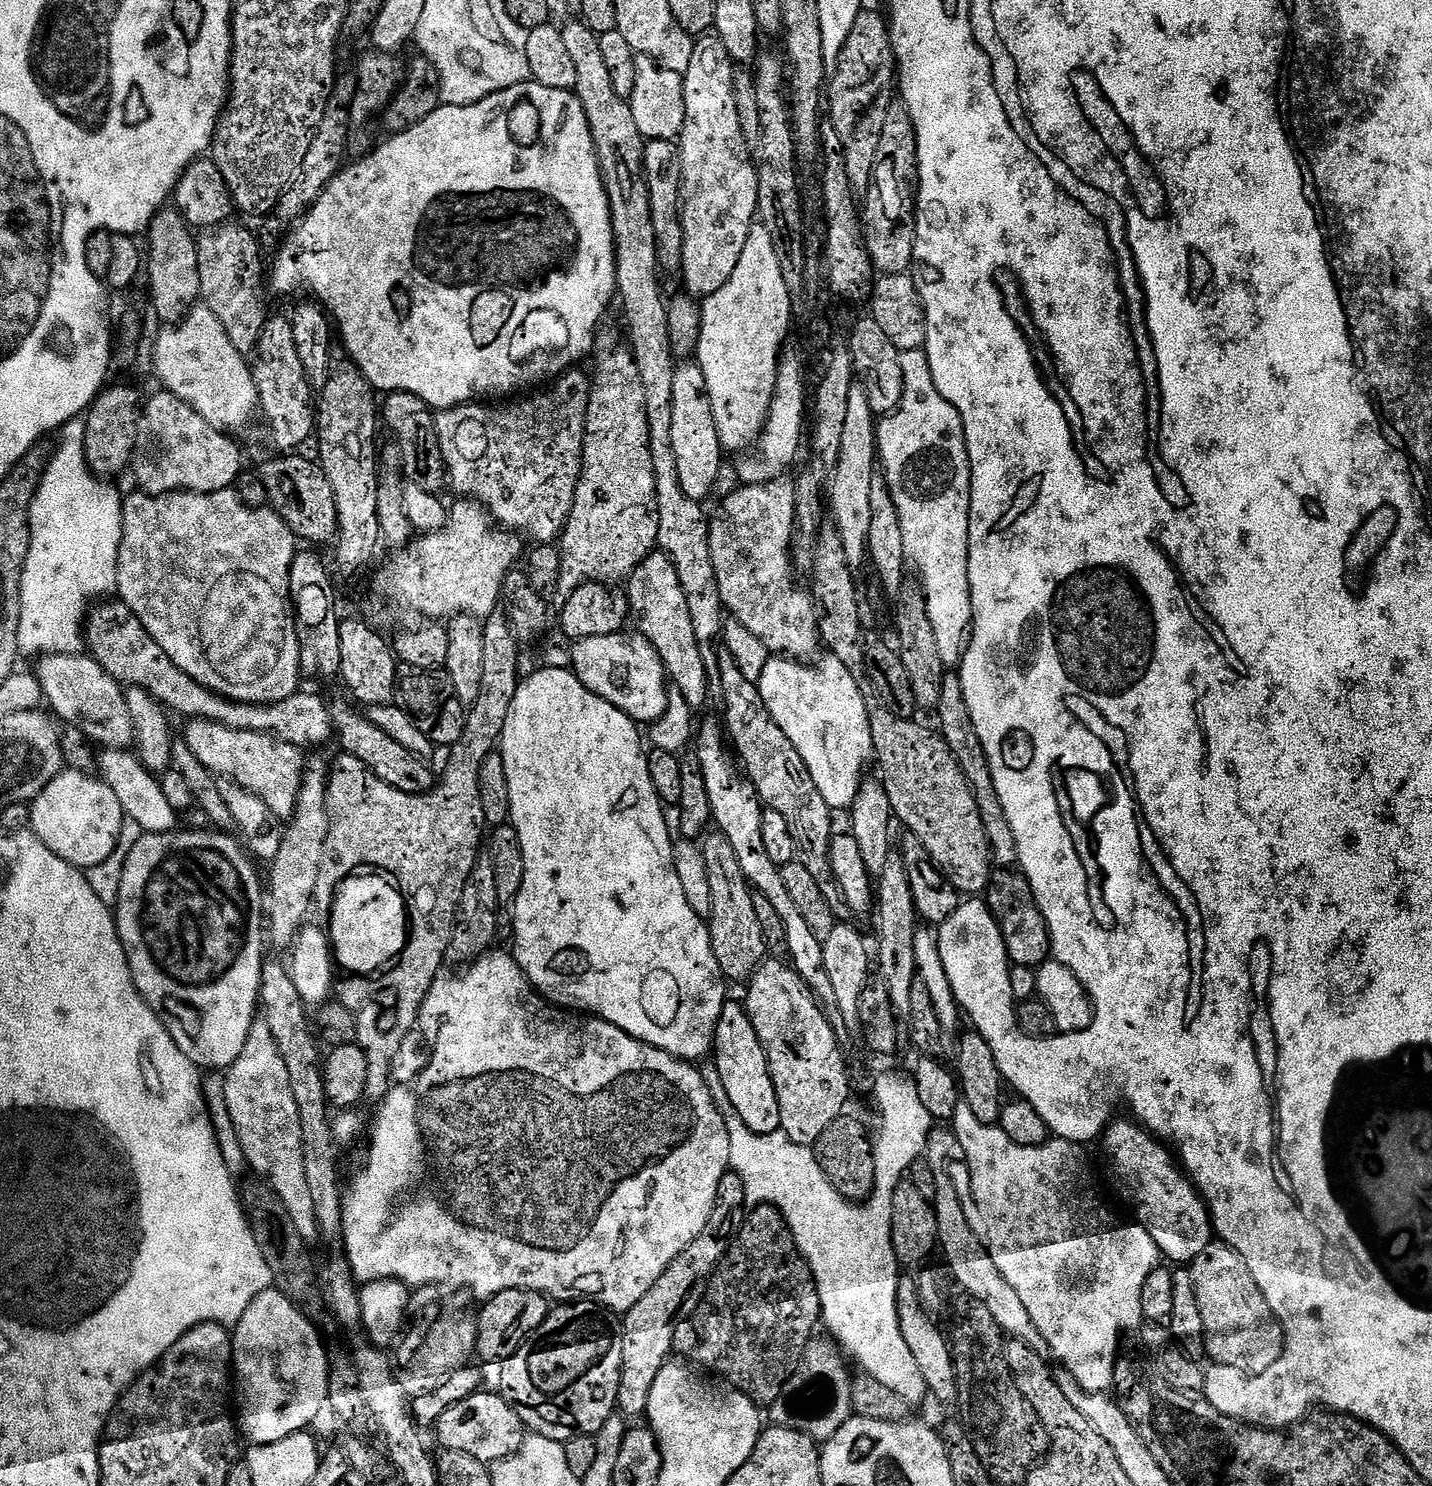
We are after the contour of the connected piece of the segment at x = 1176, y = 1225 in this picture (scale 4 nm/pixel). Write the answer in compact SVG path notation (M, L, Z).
M1129 1120L1109 1123L1102 1136L1104 1152L1112 1163L1112 1172L1116 1175L1117 1182L1120 1183L1120 1192L1136 1215L1135 1223L1145 1236L1149 1236L1160 1247L1161 1253L1167 1259L1169 1256L1170 1259L1177 1260L1180 1266L1191 1265L1198 1254L1202 1254L1202 1250L1213 1243L1214 1229L1210 1213L1197 1185L1177 1163L1173 1153L1168 1153L1147 1128Z

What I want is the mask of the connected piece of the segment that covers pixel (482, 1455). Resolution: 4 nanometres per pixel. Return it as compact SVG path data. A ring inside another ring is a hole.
M481 1390L470 1398L445 1408L444 1413L436 1420L434 1433L440 1439L441 1449L470 1454L470 1458L478 1458L482 1463L491 1466L497 1460L505 1460L519 1450L526 1429L503 1396L495 1391L488 1391Z

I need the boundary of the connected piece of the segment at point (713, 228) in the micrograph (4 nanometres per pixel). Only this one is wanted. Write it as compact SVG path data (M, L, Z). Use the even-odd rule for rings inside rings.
M705 34L695 41L692 45L692 57L690 66L682 73L684 77L684 113L686 122L684 130L678 137L678 147L680 150L680 169L684 184L680 187L680 198L682 201L681 216L684 222L684 246L682 248L682 277L684 276L688 286L687 291L696 298L707 298L713 296L722 288L734 272L734 266L738 264L738 258L742 258L742 246L746 246L746 238L750 234L752 225L757 219L756 203L758 202L758 178L756 177L756 165L753 153L750 151L749 141L742 134L742 126L738 118L738 106L734 102L734 82L736 72L730 54L726 46L722 46L719 36L715 34Z

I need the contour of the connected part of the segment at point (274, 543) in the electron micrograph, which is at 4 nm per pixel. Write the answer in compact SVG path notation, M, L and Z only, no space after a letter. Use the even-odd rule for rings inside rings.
M235 487L223 488L217 492L186 492L177 490L175 492L163 492L160 496L151 495L143 490L136 490L133 496L125 495L124 502L124 521L122 522L122 542L118 550L118 570L116 571L116 586L115 591L120 592L119 599L127 608L132 611L138 618L138 622L142 622L142 626L150 634L150 638L154 638L154 642L158 646L162 646L162 650L166 650L166 654L170 658L170 662L174 662L174 666L178 666L178 670L182 670L186 674L190 674L190 678L194 678L194 682L198 682L202 686L206 686L211 692L217 692L219 696L226 696L229 700L237 700L238 702L246 702L247 704L273 704L279 700L285 700L291 696L295 696L298 691L296 683L302 680L302 669L300 666L300 639L296 633L297 613L294 611L294 600L292 604L292 579L294 573L292 571L292 560L298 554L298 538L290 530L290 526L286 526L286 522L282 522L282 518L276 512L273 512L271 507L263 506L264 508L251 508L242 497L236 493Z

